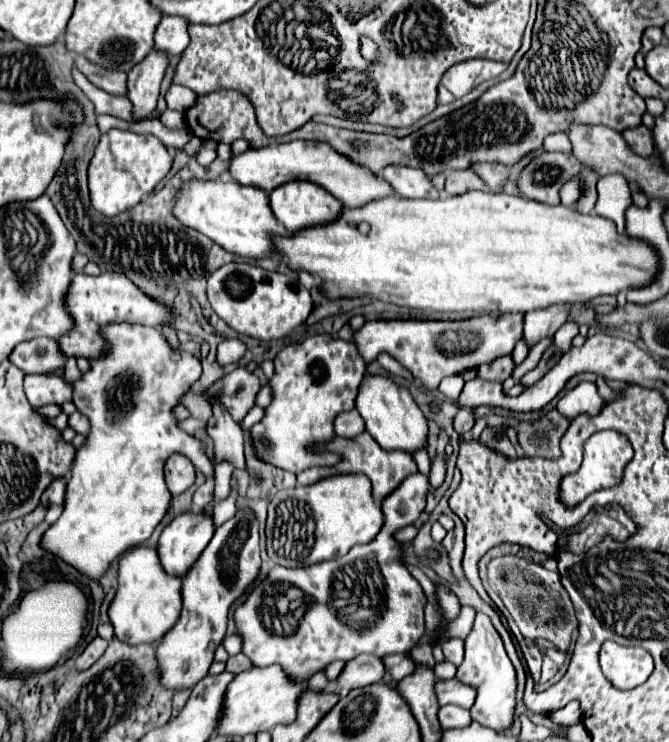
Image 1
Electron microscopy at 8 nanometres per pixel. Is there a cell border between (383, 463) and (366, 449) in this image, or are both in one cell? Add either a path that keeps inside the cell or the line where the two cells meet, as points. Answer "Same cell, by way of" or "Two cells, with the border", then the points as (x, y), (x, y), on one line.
Same cell, by way of (384, 462), (375, 449)

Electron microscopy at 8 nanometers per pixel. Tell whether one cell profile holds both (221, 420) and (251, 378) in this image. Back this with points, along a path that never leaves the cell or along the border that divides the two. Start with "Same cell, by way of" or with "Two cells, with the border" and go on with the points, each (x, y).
Two cells, with the border (209, 399), (214, 394), (218, 394), (220, 402), (223, 402), (223, 405), (228, 409), (233, 421), (240, 426)

